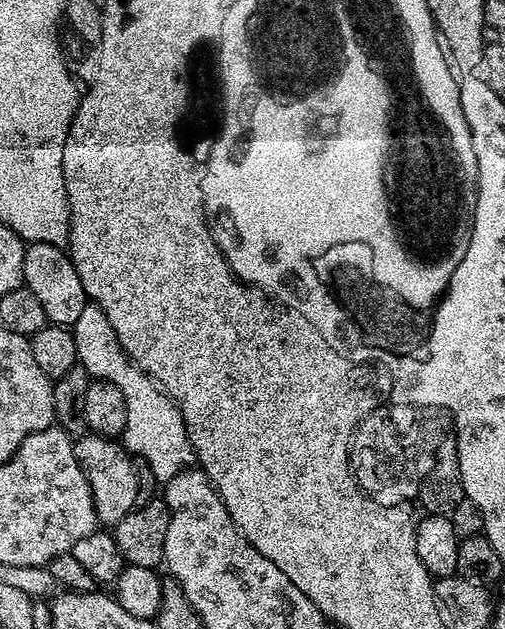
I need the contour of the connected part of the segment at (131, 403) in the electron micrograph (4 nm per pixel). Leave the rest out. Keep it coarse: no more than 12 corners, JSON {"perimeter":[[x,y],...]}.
{"perimeter":[[95,306],[70,327],[79,367],[126,398],[126,447],[166,482],[193,463],[178,406]]}

